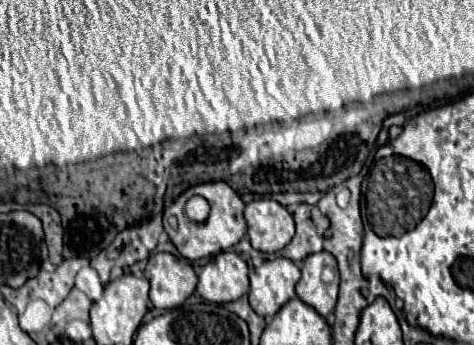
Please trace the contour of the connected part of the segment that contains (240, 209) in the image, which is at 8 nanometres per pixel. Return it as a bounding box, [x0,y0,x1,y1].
[163,182,246,260]

